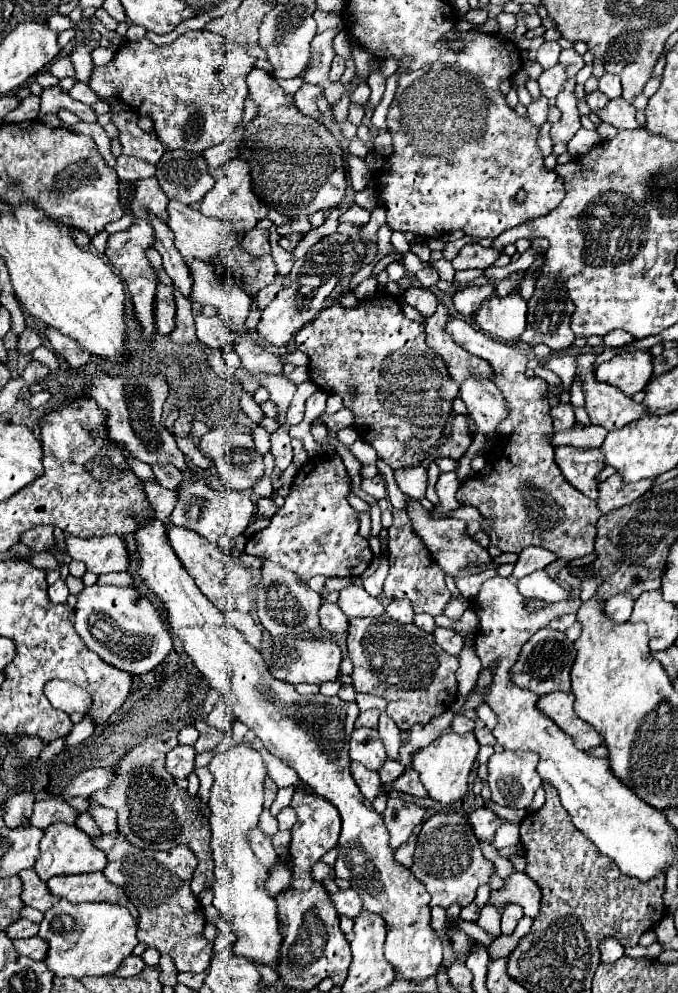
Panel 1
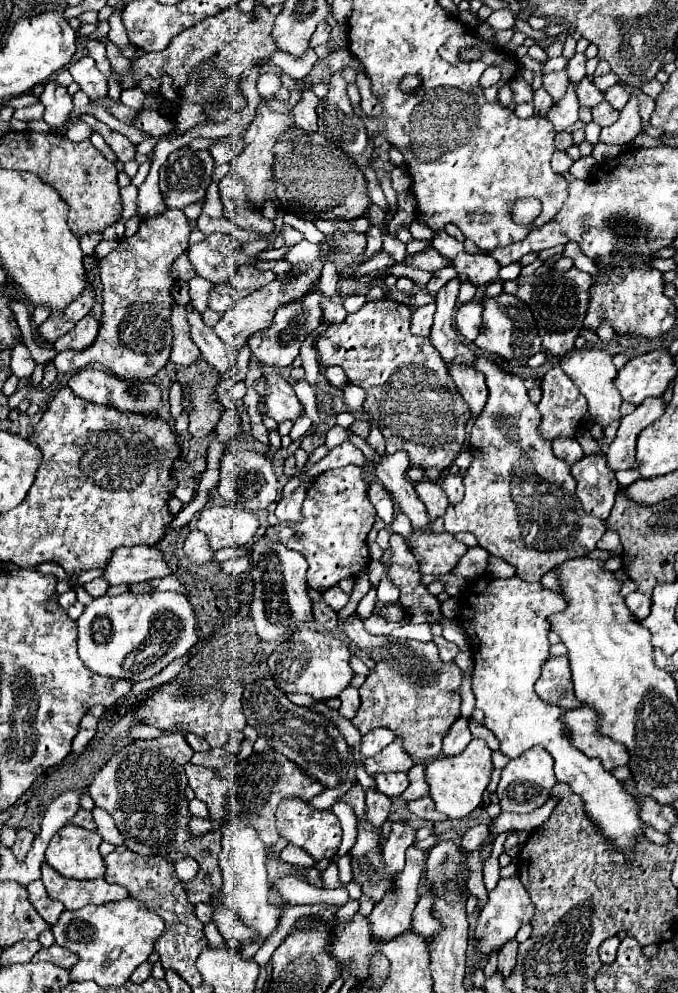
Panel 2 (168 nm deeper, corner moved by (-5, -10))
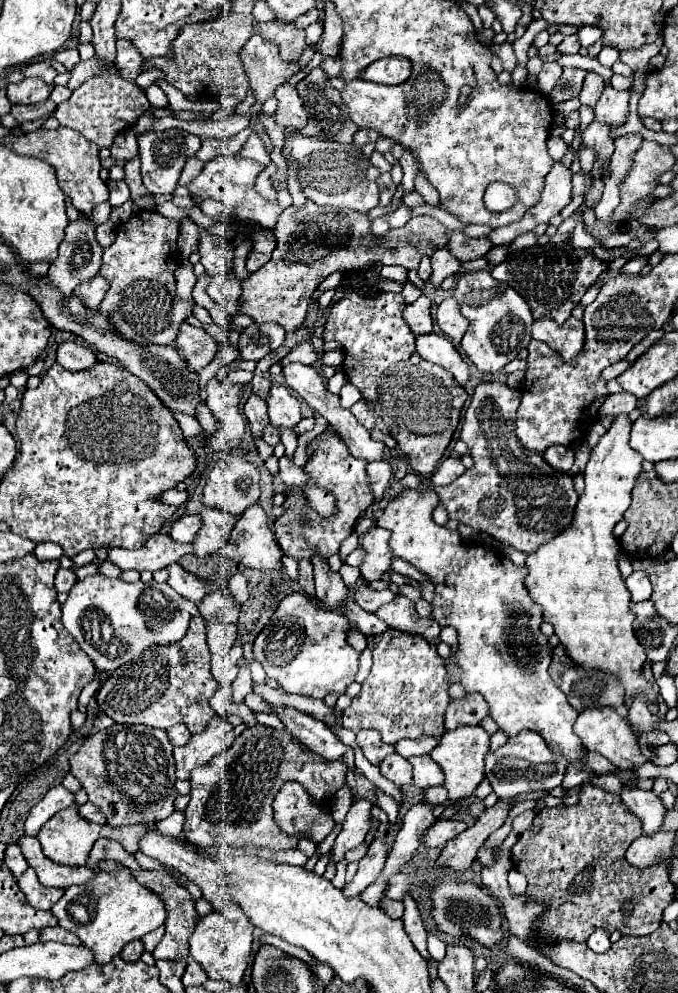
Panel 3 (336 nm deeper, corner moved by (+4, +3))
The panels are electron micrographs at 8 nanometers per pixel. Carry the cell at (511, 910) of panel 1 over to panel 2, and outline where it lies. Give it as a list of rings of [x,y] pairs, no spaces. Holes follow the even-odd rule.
[[[511,939],[507,941],[501,949],[499,949],[499,969],[503,971],[503,977],[507,977],[515,965],[515,957],[517,957],[517,941]]]

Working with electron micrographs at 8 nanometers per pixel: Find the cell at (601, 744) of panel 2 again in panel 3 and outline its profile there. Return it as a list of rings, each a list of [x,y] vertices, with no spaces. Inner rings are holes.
[[[590,708],[590,710],[580,712],[580,716],[574,724],[574,732],[580,736],[582,744],[588,750],[602,754],[616,768],[630,770],[630,768],[638,768],[646,762],[646,756],[642,754],[642,746],[638,746],[638,736],[630,728],[626,718],[620,716],[618,710],[614,710],[614,708]]]

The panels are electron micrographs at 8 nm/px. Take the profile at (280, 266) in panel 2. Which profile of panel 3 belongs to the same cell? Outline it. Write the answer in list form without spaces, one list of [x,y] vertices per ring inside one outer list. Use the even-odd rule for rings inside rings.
[[[252,250],[250,256],[248,256],[248,260],[246,260],[246,268],[248,268],[248,272],[252,274],[252,272],[260,270],[268,260],[270,260],[270,254],[260,254],[260,252]]]

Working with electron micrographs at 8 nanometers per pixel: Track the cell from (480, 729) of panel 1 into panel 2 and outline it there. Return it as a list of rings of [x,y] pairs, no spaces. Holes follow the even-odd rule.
[[[469,719],[469,729],[471,729],[473,737],[483,739],[483,741],[489,745],[491,751],[499,751],[499,741],[497,741],[497,737],[495,737],[485,725],[479,725],[475,719]]]

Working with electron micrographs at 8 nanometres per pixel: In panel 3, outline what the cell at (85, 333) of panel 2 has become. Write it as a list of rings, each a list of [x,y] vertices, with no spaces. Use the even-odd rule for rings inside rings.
[[[96,274],[94,278],[90,278],[90,282],[82,282],[82,286],[78,286],[78,290],[74,290],[82,302],[90,308],[90,310],[96,310],[104,298],[108,290],[108,282],[106,278],[102,278],[100,274]]]

